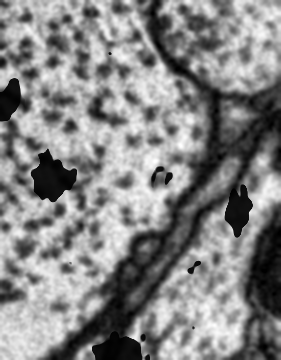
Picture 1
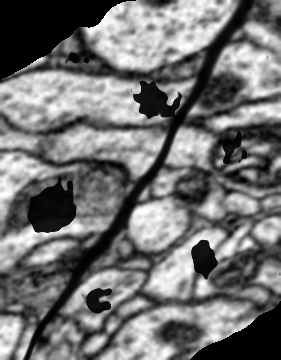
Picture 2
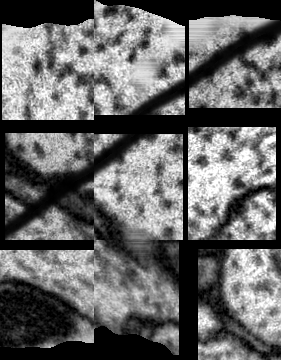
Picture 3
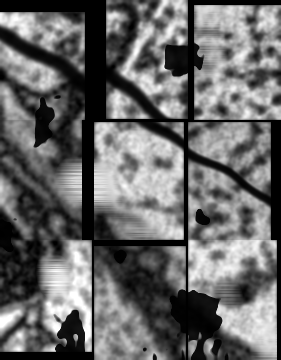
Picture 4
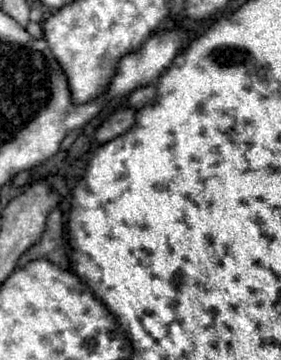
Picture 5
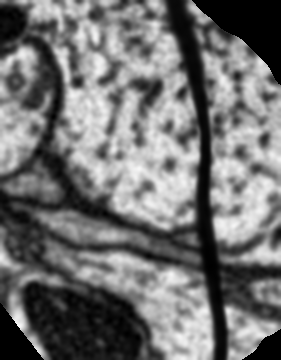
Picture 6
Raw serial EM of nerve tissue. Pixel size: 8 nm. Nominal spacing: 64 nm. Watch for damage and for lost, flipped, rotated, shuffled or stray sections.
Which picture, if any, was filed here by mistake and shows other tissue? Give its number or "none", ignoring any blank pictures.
2

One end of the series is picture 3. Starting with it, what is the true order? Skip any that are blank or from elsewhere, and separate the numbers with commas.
3, 1, 6, 4, 5

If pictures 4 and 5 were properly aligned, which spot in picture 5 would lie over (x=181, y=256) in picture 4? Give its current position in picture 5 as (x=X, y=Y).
(x=175, y=96)

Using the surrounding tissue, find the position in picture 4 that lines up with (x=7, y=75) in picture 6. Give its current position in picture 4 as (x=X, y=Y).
(x=64, y=39)

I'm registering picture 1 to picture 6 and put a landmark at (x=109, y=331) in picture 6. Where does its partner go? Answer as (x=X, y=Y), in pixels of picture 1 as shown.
(x=269, y=276)

